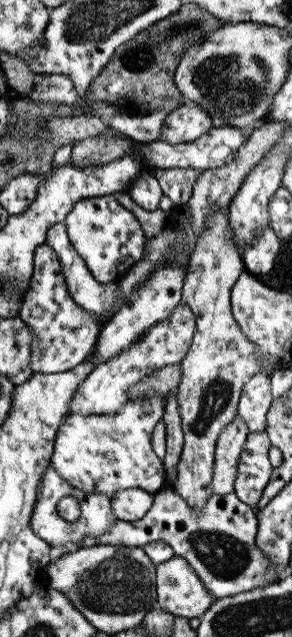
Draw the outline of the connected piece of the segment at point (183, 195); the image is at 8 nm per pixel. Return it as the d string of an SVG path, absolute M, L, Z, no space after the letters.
M173 168L156 169L152 174L160 184L164 196L172 201L174 207L184 207L192 197L199 172L191 168Z

